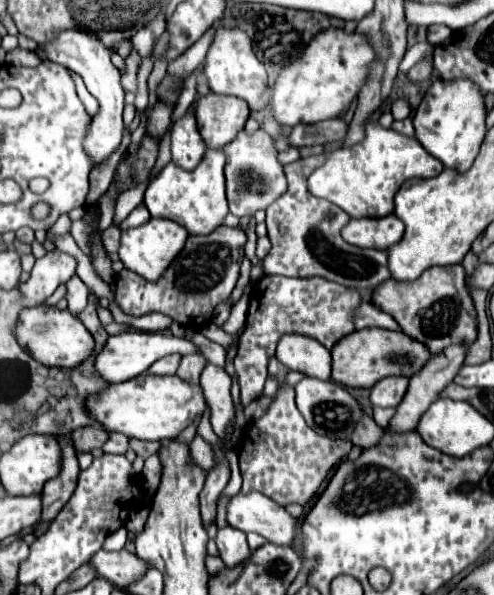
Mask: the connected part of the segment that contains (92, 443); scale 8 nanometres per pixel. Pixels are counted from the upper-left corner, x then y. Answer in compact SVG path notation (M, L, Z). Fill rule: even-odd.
M94 425L94 427L80 427L76 431L72 431L72 441L76 451L92 451L92 449L100 449L106 441L108 441L108 433Z

